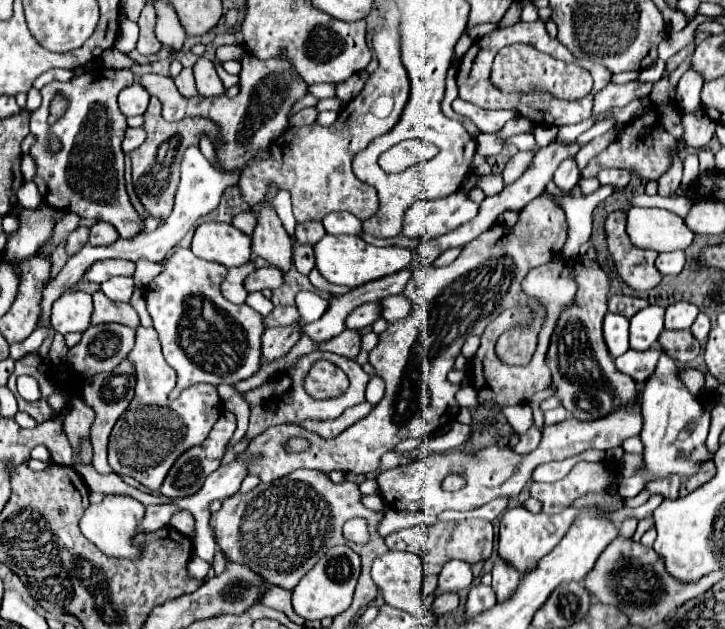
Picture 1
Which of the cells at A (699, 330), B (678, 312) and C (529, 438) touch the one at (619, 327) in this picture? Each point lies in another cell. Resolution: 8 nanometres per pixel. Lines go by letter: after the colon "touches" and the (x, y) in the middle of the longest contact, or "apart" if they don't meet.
A: apart
B: apart
C: apart

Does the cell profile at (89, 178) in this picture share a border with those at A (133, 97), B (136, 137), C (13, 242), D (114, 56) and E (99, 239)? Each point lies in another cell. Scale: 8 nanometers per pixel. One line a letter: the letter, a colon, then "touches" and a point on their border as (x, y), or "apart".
A: touches (117, 99)
B: touches (122, 141)
C: touches (49, 205)
D: touches (114, 68)
E: touches (110, 224)

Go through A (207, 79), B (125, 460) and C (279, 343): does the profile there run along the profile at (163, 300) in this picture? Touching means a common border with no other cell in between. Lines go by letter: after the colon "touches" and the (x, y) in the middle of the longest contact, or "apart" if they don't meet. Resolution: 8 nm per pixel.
A: apart
B: touches (173, 369)
C: touches (261, 345)

